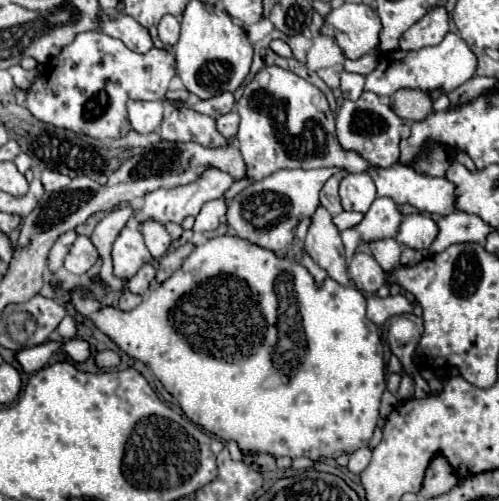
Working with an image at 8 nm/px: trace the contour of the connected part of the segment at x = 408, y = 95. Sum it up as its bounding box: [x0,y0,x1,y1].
[390,88,432,122]

